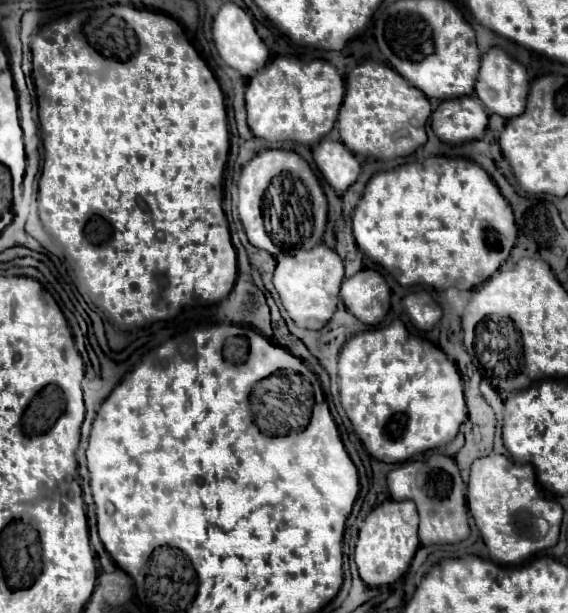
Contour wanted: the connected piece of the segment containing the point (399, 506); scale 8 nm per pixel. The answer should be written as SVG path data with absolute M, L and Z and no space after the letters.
M384 501L366 519L358 535L354 549L354 561L358 573L366 585L388 585L398 581L410 567L414 553L418 551L418 511L412 501Z

